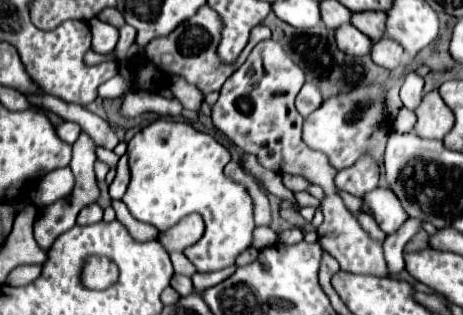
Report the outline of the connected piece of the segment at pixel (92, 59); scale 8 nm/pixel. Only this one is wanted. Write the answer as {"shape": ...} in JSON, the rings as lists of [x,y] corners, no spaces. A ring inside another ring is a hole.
{"shape":[[[89,49],[84,56],[84,61],[87,65],[95,65],[104,61],[115,61],[116,55],[115,50],[112,51],[110,54],[103,56],[100,54],[95,53],[92,49]]]}

